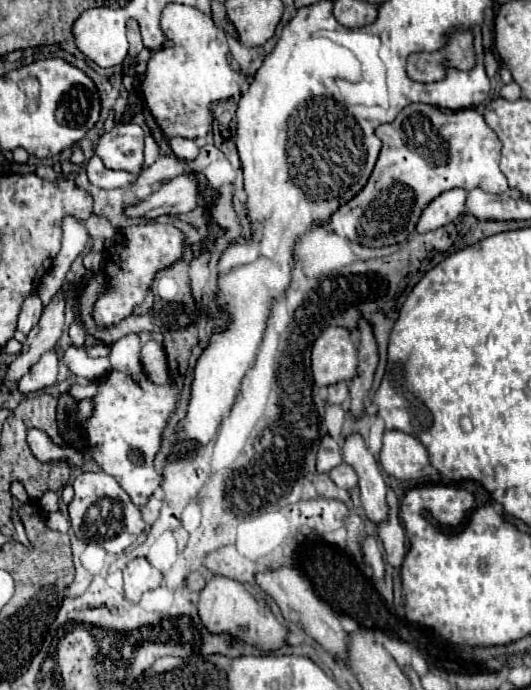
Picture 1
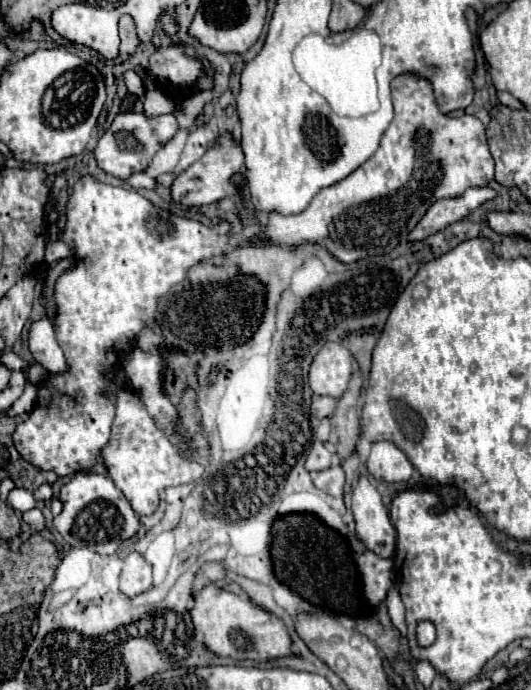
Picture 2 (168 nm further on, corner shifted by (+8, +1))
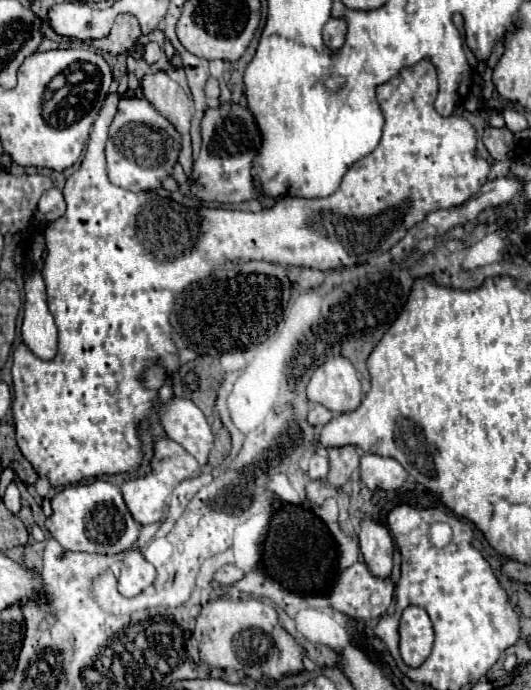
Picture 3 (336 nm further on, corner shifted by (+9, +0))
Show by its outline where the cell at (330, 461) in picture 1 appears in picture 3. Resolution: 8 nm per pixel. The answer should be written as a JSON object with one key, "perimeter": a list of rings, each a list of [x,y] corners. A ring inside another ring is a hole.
{"perimeter":[[[315,452],[315,454],[311,456],[311,460],[309,460],[309,470],[307,470],[309,478],[313,478],[313,480],[323,480],[323,478],[327,476],[327,472],[329,472],[329,458]]]}

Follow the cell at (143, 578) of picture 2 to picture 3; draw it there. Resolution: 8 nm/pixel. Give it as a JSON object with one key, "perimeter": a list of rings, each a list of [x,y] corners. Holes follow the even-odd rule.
{"perimeter":[[[127,550],[119,576],[119,592],[127,598],[143,592],[145,586],[153,584],[155,566],[149,564],[139,550]]]}

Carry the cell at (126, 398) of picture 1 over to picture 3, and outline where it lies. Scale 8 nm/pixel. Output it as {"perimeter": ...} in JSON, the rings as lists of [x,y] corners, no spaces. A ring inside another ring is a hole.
{"perimeter":[[[157,440],[155,442],[155,458],[151,462],[151,474],[123,482],[121,492],[123,492],[125,504],[127,504],[129,512],[133,514],[133,518],[145,526],[145,524],[153,524],[153,522],[161,520],[165,500],[181,480],[187,480],[187,478],[193,478],[199,474],[201,474],[201,466],[181,444],[177,444],[173,440]]]}

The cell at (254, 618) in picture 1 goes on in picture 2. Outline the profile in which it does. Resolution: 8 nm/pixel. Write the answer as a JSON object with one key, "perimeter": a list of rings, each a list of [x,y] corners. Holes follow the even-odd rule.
{"perimeter":[[[214,583],[206,585],[196,595],[196,603],[190,609],[190,615],[194,621],[194,637],[216,655],[254,661],[290,655],[290,637],[278,617],[250,601],[242,601],[238,595],[220,589]]]}

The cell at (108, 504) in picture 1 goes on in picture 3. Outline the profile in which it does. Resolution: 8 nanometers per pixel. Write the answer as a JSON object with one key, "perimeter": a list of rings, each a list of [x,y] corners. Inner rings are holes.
{"perimeter":[[[107,480],[65,486],[51,500],[51,504],[53,504],[53,516],[47,518],[45,528],[67,550],[119,554],[123,550],[129,550],[139,538],[141,524],[137,524],[131,512],[127,510],[121,490]]]}

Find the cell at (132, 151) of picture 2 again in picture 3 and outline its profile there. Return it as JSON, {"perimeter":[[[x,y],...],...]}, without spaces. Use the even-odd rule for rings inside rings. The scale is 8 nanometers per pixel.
{"perimeter":[[[121,98],[117,114],[109,128],[109,140],[105,146],[107,172],[109,172],[109,180],[113,184],[117,184],[125,190],[133,190],[133,192],[159,190],[163,186],[163,180],[171,176],[173,166],[177,164],[177,158],[179,158],[179,150],[181,150],[181,134],[165,116],[161,116],[151,106],[151,102],[147,102],[145,98]]]}

